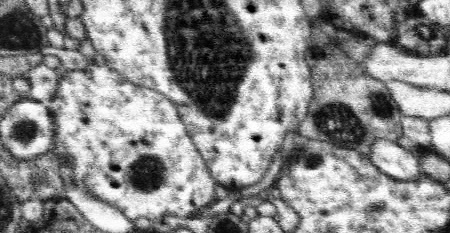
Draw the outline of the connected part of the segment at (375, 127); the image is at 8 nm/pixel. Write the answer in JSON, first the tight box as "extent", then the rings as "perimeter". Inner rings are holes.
{"extent":[297,49,402,157],"perimeter":[[[336,49],[335,55],[322,55],[311,67],[314,82],[313,101],[308,115],[300,123],[297,132],[302,139],[331,143],[334,146],[356,150],[369,157],[372,142],[376,138],[395,141],[402,135],[402,112],[392,99],[385,83],[364,74],[359,63]]]}

